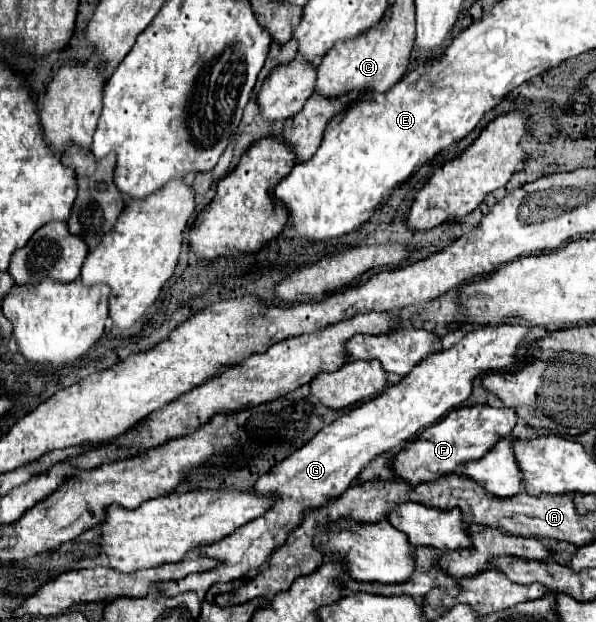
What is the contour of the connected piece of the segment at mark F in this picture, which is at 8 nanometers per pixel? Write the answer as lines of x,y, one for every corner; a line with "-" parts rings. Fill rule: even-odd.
475,404
467,408
457,408
449,412
443,420
429,426
415,440
407,442
407,446
395,458
395,470
407,484
423,484
435,482
451,472
455,472
461,464
483,458
497,440
511,434
517,424
517,412
511,408
491,408
487,404

